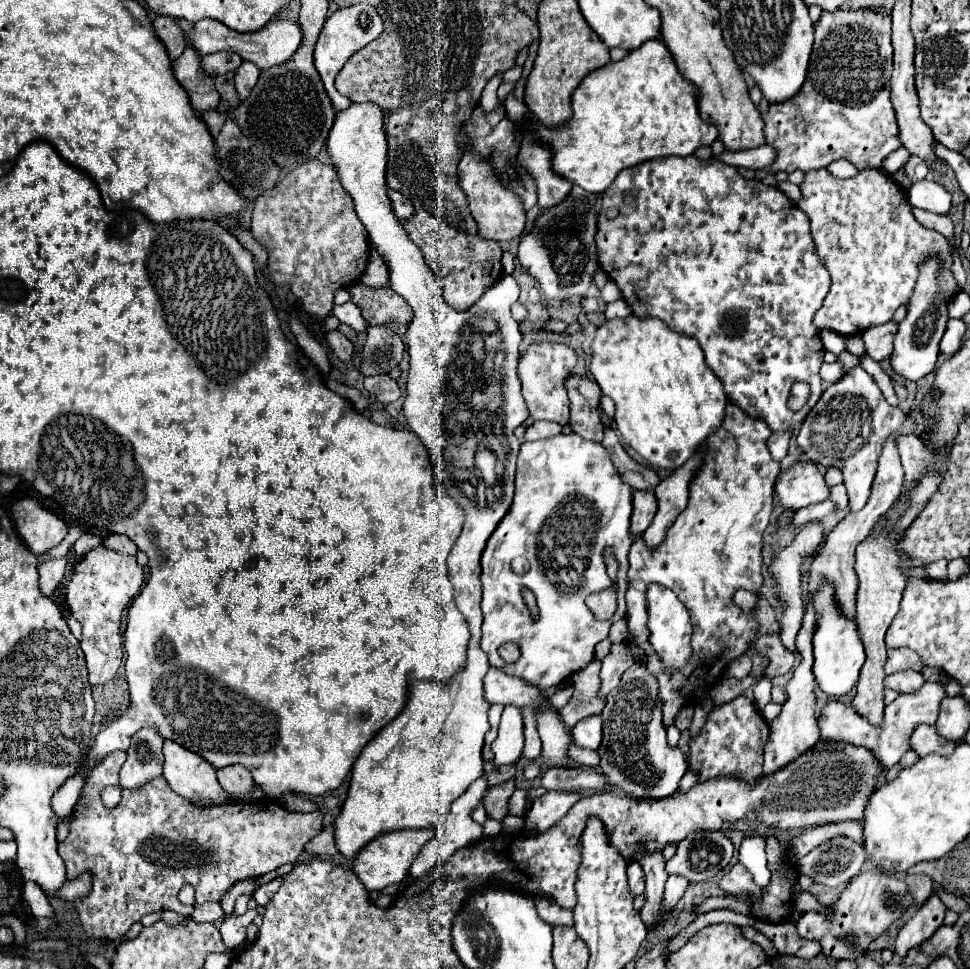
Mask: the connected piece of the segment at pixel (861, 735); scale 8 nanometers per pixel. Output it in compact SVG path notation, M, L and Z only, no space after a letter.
M925 682L917 692L911 692L911 694L899 694L891 704L885 706L883 726L873 726L867 718L857 714L855 708L845 706L839 700L829 702L819 716L821 740L839 740L839 742L865 746L871 752L875 752L875 756L883 760L887 768L891 768L909 750L909 738L913 730L921 724L929 724L929 726L935 724L939 714L939 704L943 698L945 698L945 690L941 684L935 684L935 682Z

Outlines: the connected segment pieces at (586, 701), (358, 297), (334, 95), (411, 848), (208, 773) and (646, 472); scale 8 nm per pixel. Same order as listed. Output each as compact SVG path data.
M583 668L579 674L573 676L573 696L567 702L567 706L563 706L559 710L559 718L565 724L565 728L571 732L573 726L589 716L601 714L605 702L599 698L599 688L601 688L601 680L587 676L587 668Z
M355 282L345 290L351 294L351 302L361 310L369 326L381 326L389 322L409 324L413 320L411 306L389 286L375 290L363 282Z
M353 4L353 6L347 6L347 8L341 8L337 10L323 26L321 34L319 34L319 40L317 40L317 46L315 46L315 68L325 84L325 90L327 94L331 94L331 102L335 104L337 110L343 110L351 104L349 98L341 96L333 82L335 82L335 76L339 74L339 70L343 68L343 64L355 54L359 52L361 48L365 48L371 40L375 40L383 30L383 22L381 22L381 16L377 14L377 10L369 4Z
M419 828L419 830L393 830L393 832L383 832L377 838L373 838L365 848L359 850L359 854L353 860L353 870L359 876L359 880L365 884L369 892L379 892L389 884L401 882L417 852L423 848L423 844L435 836L435 828Z
M165 740L163 744L163 754L165 754L165 764L163 764L163 776L165 780L169 782L171 790L177 792L179 796L183 798L189 798L191 802L195 804L203 804L203 806L209 806L209 804L225 804L227 800L239 800L239 802L247 802L247 800L259 800L259 798L267 798L259 786L255 786L255 792L251 792L251 796L245 796L245 798L237 798L237 796L227 796L227 792L223 792L223 788L219 786L217 782L217 776L215 776L215 768L203 760L199 754L171 742L171 740Z
M607 428L605 430L605 438L603 438L603 448L609 452L615 468L619 470L621 478L635 490L653 490L657 484L659 484L659 476L653 468L647 468L647 466L641 466L637 464L627 452L625 448L619 444L619 438L617 434Z

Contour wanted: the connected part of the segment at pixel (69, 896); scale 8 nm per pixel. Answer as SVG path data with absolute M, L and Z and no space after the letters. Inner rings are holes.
M83 874L83 876L79 876L79 878L75 878L75 880L67 882L67 884L63 884L57 890L57 894L59 894L59 898L65 898L65 900L73 902L73 900L85 896L89 892L89 888L91 888L91 878L89 878L89 874Z

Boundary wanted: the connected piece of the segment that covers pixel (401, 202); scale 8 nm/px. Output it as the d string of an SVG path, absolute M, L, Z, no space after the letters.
M387 188L387 192L389 192L389 200L391 200L391 208L393 208L395 216L397 216L399 220L407 220L409 214L413 212L411 202L405 200L399 192L395 192L395 190L391 190L391 188Z

